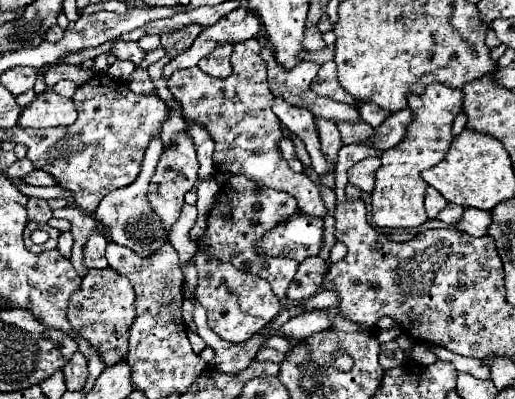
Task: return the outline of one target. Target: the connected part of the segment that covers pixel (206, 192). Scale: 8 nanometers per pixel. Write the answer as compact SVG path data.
M215 176L209 182L199 182L196 202L198 217L189 233L190 238L193 238L193 240L199 240L199 236L205 232L207 214L209 214L209 210L215 205L215 198L217 198L219 190L221 190L221 187L217 184L217 178Z

